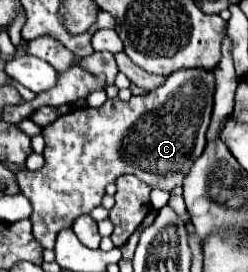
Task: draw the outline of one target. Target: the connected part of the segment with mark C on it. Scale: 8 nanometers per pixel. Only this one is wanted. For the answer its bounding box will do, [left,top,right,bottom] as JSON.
[17,68,213,250]

